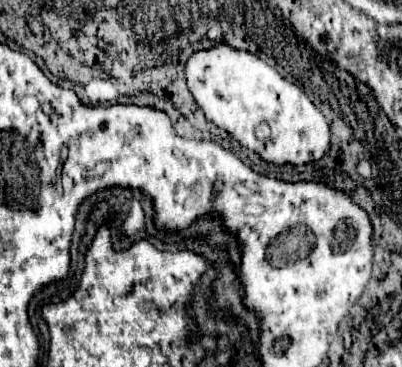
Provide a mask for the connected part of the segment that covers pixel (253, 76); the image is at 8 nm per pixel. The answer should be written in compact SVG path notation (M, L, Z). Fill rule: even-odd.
M217 44L213 48L203 48L193 52L185 62L187 86L205 112L207 120L217 124L219 128L233 134L241 146L247 146L261 154L263 160L271 164L307 164L319 160L329 150L329 124L325 116L315 108L315 104L307 98L303 88L293 82L287 82L275 68L265 64L259 56L247 50L235 50L229 44Z

